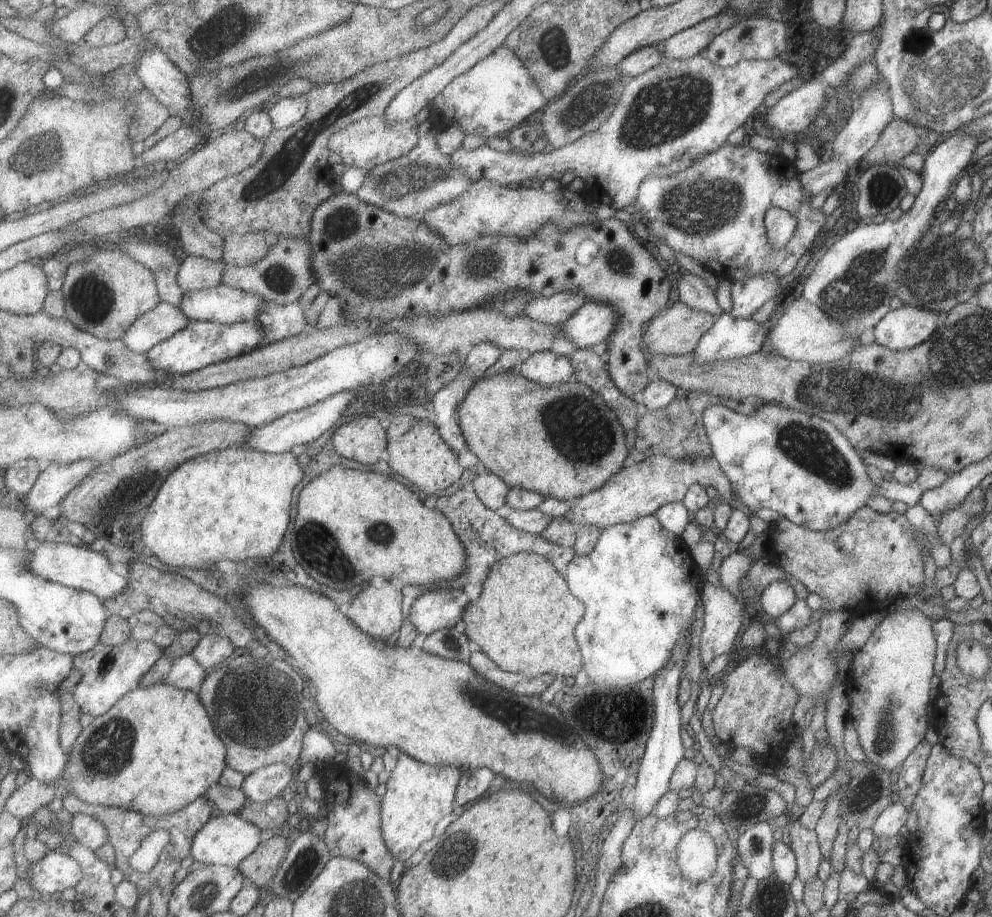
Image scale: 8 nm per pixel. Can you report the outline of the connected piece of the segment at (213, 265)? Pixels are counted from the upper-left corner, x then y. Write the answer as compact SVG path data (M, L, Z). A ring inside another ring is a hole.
M189 254L181 265L178 279L185 293L190 290L208 289L223 284L222 280L228 268L229 265L226 264L225 261L214 261L205 257Z

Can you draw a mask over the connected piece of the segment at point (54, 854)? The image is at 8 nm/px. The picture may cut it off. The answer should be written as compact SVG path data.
M62 849L51 850L43 860L32 863L27 882L37 890L37 895L41 892L41 896L51 897L77 886L83 878L82 864Z

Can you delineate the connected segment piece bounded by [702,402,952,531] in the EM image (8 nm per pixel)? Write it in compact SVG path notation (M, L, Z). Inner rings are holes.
M764 402L750 415L736 413L723 404L711 405L703 410L702 423L711 455L718 462L737 498L753 514L760 508L770 508L779 516L810 531L828 531L843 524L874 496L883 496L891 502L900 500L909 507L917 505L926 490L941 486L952 475L937 467L923 467L912 483L903 484L891 479L874 485L866 473L866 465L859 457L859 451L831 421L777 403Z

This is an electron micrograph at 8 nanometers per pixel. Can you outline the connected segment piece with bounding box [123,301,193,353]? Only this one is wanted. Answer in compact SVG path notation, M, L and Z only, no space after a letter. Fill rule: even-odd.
M163 301L131 325L123 340L134 351L146 353L159 343L184 331L193 321L184 313L182 305Z

